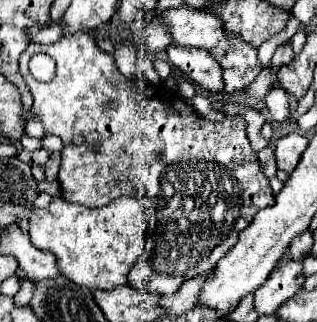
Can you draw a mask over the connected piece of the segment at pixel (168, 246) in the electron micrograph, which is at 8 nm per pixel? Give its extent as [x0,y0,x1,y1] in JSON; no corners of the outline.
[19,33,274,295]

